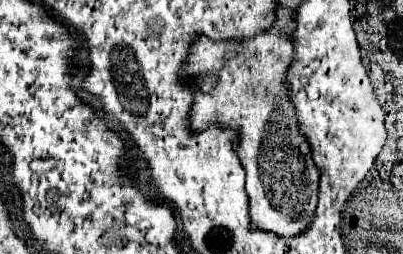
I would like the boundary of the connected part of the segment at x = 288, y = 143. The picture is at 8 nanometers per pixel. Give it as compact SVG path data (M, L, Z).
M260 34L252 42L244 42L244 58L228 58L232 42L208 42L200 38L188 56L188 74L192 70L216 70L220 82L208 94L196 94L190 110L190 122L196 130L218 122L226 128L238 130L238 154L246 170L246 188L250 196L252 226L272 230L274 234L292 236L304 230L316 210L318 172L314 168L310 146L298 134L298 122L288 102L284 86L284 70L292 62L292 46L276 34Z

